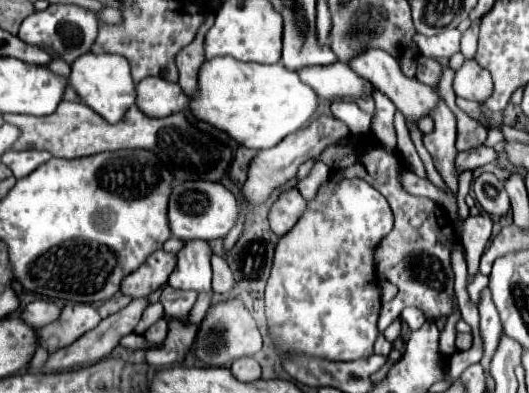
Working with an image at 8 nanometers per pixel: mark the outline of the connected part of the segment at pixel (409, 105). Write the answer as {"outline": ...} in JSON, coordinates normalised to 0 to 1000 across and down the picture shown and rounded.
{"outline":[[[724,127],[686,132],[682,142],[667,148],[667,153],[660,158],[660,168],[664,168],[679,193],[686,193],[686,198],[701,204],[709,219],[716,219],[716,229],[720,229],[720,234],[750,270],[750,280],[766,295],[766,310],[769,310],[769,316],[788,321],[788,310],[792,310],[796,300],[811,295],[815,280],[822,280],[826,265],[830,265],[830,239],[826,239],[826,229],[822,229],[819,219],[800,214],[800,209],[792,209],[788,198],[769,198],[769,193],[758,183],[754,158],[750,158],[739,137],[732,137],[732,132],[724,132]]]}

